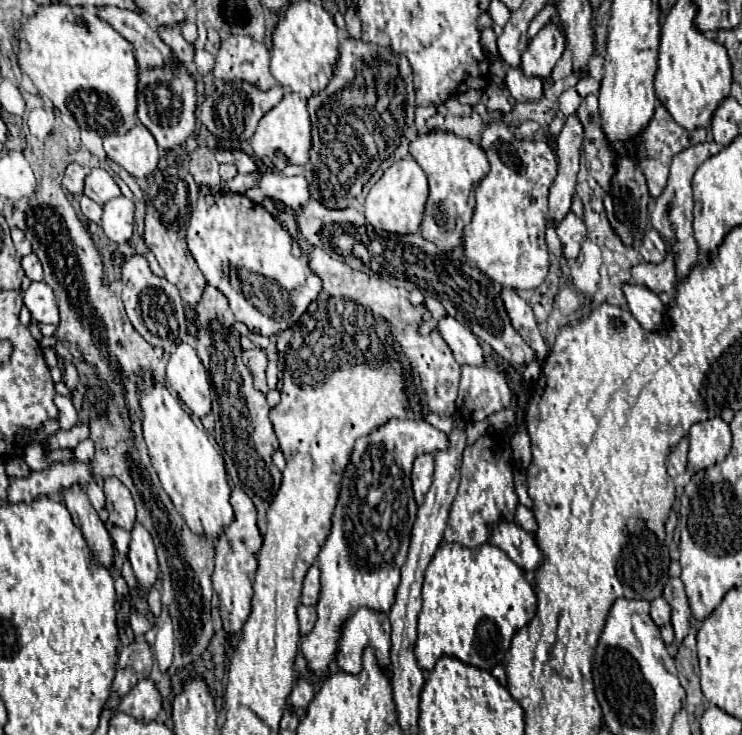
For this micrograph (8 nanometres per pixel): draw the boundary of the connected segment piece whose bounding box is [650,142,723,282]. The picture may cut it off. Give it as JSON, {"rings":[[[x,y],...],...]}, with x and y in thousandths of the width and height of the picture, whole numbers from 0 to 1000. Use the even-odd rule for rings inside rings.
{"rings":[[[949,193],[949,196],[938,196],[938,199],[930,199],[930,201],[919,204],[919,207],[914,207],[906,215],[906,223],[903,223],[900,250],[892,259],[892,264],[884,269],[881,288],[876,291],[879,310],[887,313],[887,318],[892,321],[892,327],[898,329],[903,343],[908,346],[911,381],[914,384],[919,384],[943,354],[941,351],[941,335],[938,335],[938,327],[935,327],[935,318],[933,318],[933,280],[935,280],[933,278],[933,239],[935,239],[938,229],[951,215],[957,215],[960,210],[966,210],[973,201],[974,199],[968,199],[962,193]]]}

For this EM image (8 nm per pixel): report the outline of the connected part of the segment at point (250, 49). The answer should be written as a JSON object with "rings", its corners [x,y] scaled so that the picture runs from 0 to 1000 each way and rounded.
{"rings":[[[307,49],[296,60],[286,101],[296,109],[332,109],[348,120],[364,120],[372,109],[361,87],[364,71],[356,60],[337,49]]]}

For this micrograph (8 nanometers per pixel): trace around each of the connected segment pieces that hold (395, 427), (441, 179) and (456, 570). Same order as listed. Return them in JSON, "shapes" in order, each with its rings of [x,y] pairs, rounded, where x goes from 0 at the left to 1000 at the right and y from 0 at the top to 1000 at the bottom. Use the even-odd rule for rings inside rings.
{"shapes":[[[[528,569],[523,577],[515,582],[504,585],[496,596],[480,599],[472,626],[464,637],[461,653],[458,653],[458,669],[456,669],[456,683],[447,699],[447,721],[439,737],[431,746],[429,765],[431,765],[431,789],[434,789],[434,805],[431,816],[426,822],[429,830],[429,846],[426,854],[415,863],[407,865],[407,887],[415,898],[415,906],[426,917],[437,917],[445,906],[445,901],[453,893],[453,854],[458,854],[458,844],[469,838],[469,833],[480,833],[480,827],[496,824],[507,827],[512,833],[523,833],[531,816],[531,805],[539,795],[539,770],[547,762],[550,754],[550,740],[553,740],[553,724],[555,713],[561,705],[561,683],[555,672],[555,659],[553,659],[553,642],[555,642],[555,629],[561,620],[571,615],[588,615],[598,612],[604,607],[601,590],[588,585],[571,571],[536,571]],[[499,669],[509,672],[509,683],[499,683]]],[[[582,180],[563,185],[561,190],[553,193],[553,210],[574,234],[580,253],[571,297],[566,305],[566,318],[569,324],[582,327],[593,340],[609,343],[620,337],[625,329],[625,316],[612,316],[612,310],[620,297],[620,288],[633,275],[639,256],[658,237],[658,215],[644,196],[604,180]]],[[[593,740],[580,762],[569,797],[569,830],[563,835],[563,871],[558,879],[561,898],[569,912],[580,914],[596,893],[609,893],[631,906],[663,912],[679,901],[690,868],[722,838],[722,808],[698,773],[674,746],[650,740],[647,746],[625,746],[620,740]]]]}

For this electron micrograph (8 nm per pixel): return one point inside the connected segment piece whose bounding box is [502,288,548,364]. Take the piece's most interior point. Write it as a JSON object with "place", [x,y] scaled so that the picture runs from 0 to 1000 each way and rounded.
{"place":[699,422]}

